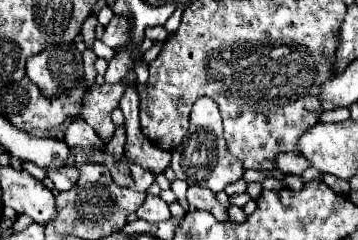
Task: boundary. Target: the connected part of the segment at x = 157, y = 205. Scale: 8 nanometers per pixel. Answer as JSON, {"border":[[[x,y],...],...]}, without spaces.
{"border":[[[147,195],[145,203],[137,209],[137,217],[145,221],[167,221],[171,219],[171,213],[169,213],[169,205],[161,197]]]}

